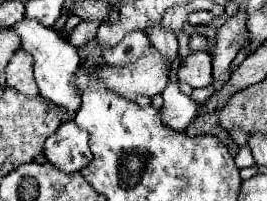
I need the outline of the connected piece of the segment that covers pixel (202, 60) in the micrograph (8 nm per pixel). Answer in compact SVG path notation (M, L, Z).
M207 52L189 54L179 66L179 80L191 88L207 88L211 84L211 56Z

